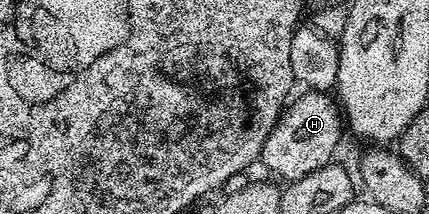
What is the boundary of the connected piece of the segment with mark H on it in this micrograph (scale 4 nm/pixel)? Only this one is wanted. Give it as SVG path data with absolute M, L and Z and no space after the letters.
M305 90L300 94L302 96L297 101L294 99L281 113L267 142L263 142L259 157L260 163L265 163L266 170L278 176L273 178L281 182L298 180L303 178L303 174L311 174L311 170L334 163L336 156L333 155L341 140L341 128L343 132L343 113L330 93Z

